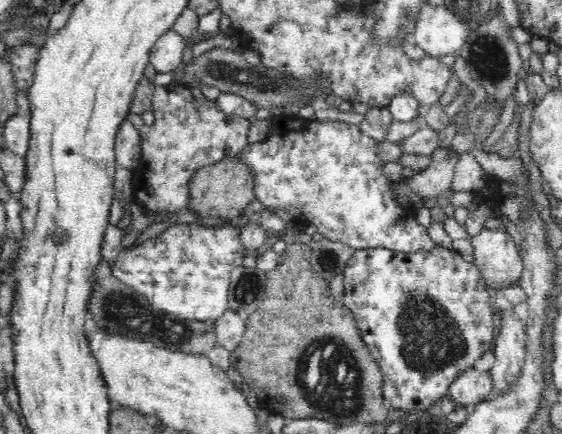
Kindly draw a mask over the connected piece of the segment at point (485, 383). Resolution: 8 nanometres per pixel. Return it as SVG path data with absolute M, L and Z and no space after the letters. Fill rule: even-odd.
M467 368L449 388L449 396L456 404L473 407L492 392L494 379L491 371L480 372L476 368Z

